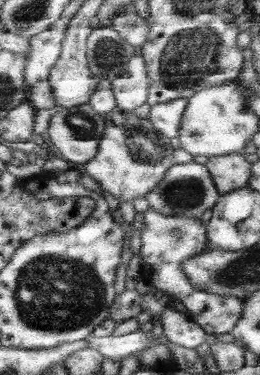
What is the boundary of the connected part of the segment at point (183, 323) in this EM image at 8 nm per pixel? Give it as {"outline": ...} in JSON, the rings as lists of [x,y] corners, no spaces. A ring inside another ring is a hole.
{"outline":[[[170,305],[161,313],[160,323],[165,337],[182,347],[196,349],[208,341],[208,332],[186,314]]]}

